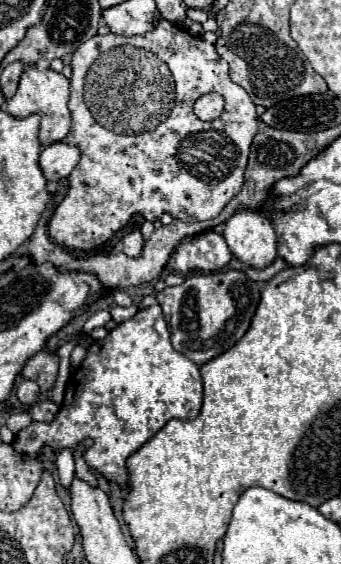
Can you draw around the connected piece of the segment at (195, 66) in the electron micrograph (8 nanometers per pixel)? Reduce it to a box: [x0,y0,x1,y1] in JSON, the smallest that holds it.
[48,20,258,250]

